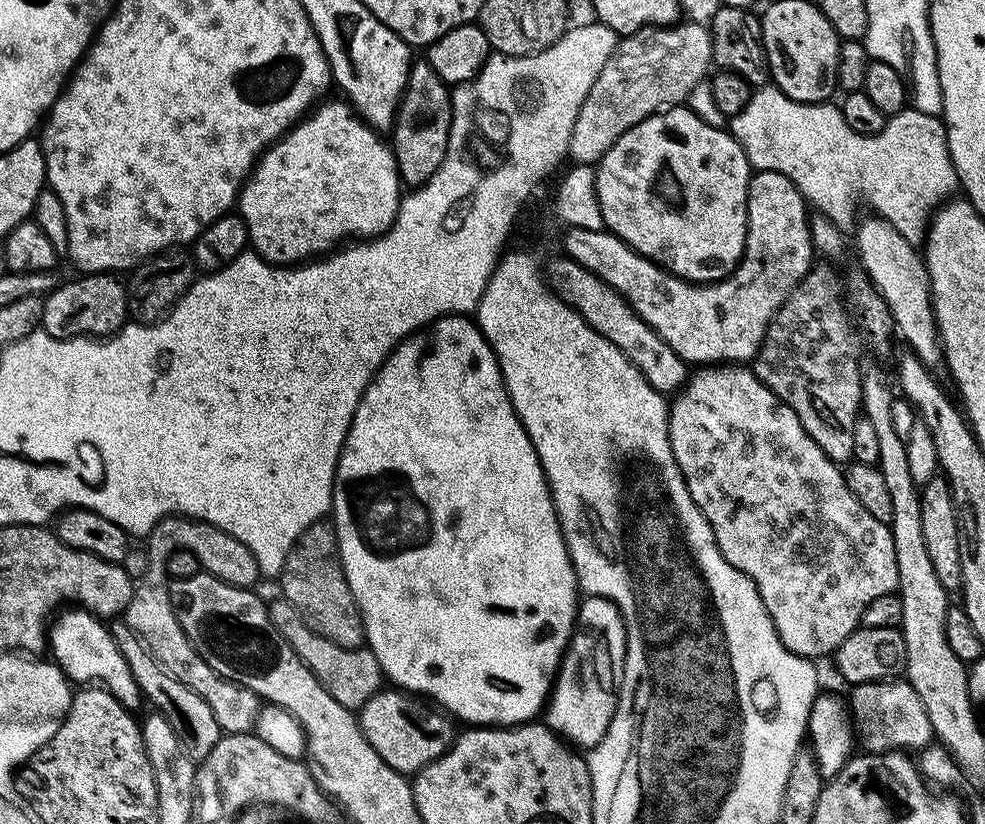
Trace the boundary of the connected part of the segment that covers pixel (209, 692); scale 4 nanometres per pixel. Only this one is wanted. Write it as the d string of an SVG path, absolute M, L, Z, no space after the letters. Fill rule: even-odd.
M173 514L164 516L152 527L146 537L144 549L147 554L146 572L137 577L133 585L131 601L124 613L125 623L144 639L152 657L165 670L174 678L178 678L178 682L190 686L190 690L194 690L194 694L198 694L198 698L202 698L206 701L206 706L214 710L214 718L221 733L252 732L262 707L260 697L255 696L248 688L243 688L241 684L216 675L208 661L200 657L196 648L186 638L185 631L174 614L168 589L168 560L170 555L178 550L190 550L194 558L198 558L203 571L209 572L219 580L225 580L230 586L255 589L256 583L261 583L262 577L250 546L238 542L234 534L226 534L226 530L220 530L204 520Z

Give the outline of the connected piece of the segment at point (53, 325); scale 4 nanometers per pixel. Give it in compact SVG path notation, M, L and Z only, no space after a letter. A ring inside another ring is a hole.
M107 272L80 274L69 284L61 283L43 297L40 328L59 340L69 338L107 338L119 332L129 319L128 290L119 275Z

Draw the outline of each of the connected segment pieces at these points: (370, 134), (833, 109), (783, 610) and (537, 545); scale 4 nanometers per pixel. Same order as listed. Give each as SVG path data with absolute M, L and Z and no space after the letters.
M343 99L340 100L328 100L324 105L321 103L315 110L309 111L307 117L301 120L299 124L295 124L280 139L274 141L270 147L265 148L260 159L257 160L255 168L248 173L248 179L245 180L244 187L240 189L238 212L239 215L243 216L248 226L248 238L251 247L257 256L264 257L270 264L295 266L301 262L311 261L313 258L323 257L325 254L331 253L337 246L343 245L347 241L344 240L347 236L356 236L352 238L383 236L388 231L388 227L396 221L396 215L400 209L400 201L402 199L402 191L400 192L402 181L400 172L396 169L396 157L392 155L391 147L385 141L383 144L376 137L379 135L356 115L352 105Z
M769 82L753 91L750 102L746 102L737 116L731 117L730 124L732 137L742 146L753 169L786 174L815 211L829 216L841 226L853 223L856 203L865 200L872 207L869 209L893 224L902 238L920 246L925 243L932 213L958 188L956 167L948 149L948 130L943 119L922 114L911 106L905 107L903 112L889 115L878 134L858 134L850 130L835 103L803 104L791 100L775 83Z
M740 362L697 367L689 375L687 384L675 393L671 401L668 409L668 433L674 458L678 462L678 470L682 470L682 478L686 482L686 490L690 490L690 498L694 498L694 506L702 510L706 522L712 527L712 533L718 542L718 550L722 550L722 558L726 558L726 562L730 562L734 570L746 574L746 578L754 582L774 622L776 632L780 635L781 642L794 654L805 658L831 657L840 643L851 632L861 627L866 606L870 606L874 598L893 595L899 589L898 558L894 554L891 527L878 522L878 518L874 518L874 514L869 514L866 506L862 506L862 502L858 502L858 498L850 494L848 484L844 481L844 472L836 469L839 468L837 461L831 460L820 449L818 442L814 442L814 438L806 434L802 422L798 422L798 414L794 414L794 410L790 410L786 402L782 402L767 388L751 367Z
M467 315L441 316L420 331L413 332L408 339L400 341L364 391L364 397L358 402L358 410L352 415L352 426L344 440L340 461L336 464L336 480L344 480L344 476L360 476L366 481L368 472L380 472L380 468L400 468L400 472L408 472L412 488L416 488L416 492L420 492L420 496L432 504L432 516L436 516L436 536L431 546L420 546L420 552L408 549L408 556L396 550L396 560L376 560L376 553L368 556L368 552L360 548L363 540L356 540L358 532L352 532L352 524L348 524L348 504L344 504L344 492L332 492L330 516L334 521L336 540L340 544L340 561L346 582L360 609L367 647L378 658L381 673L387 679L389 676L393 680L389 681L397 689L435 702L457 721L465 720L468 726L519 726L535 721L539 717L536 715L545 711L556 673L560 670L560 661L572 639L578 607L576 571L560 529L560 519L552 501L548 480L544 477L536 448L512 408L512 399L504 388L500 363L496 361L496 352Z

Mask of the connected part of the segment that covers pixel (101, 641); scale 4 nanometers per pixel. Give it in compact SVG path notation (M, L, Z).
M72 606L64 611L51 621L50 631L46 636L50 652L52 648L51 659L59 664L69 681L80 686L95 682L107 688L111 696L118 698L123 708L136 710L142 704L140 687L138 682L134 682L134 674L130 674L130 666L126 666L126 658L122 658L122 650L118 650L114 642L111 627L101 617L82 607Z

